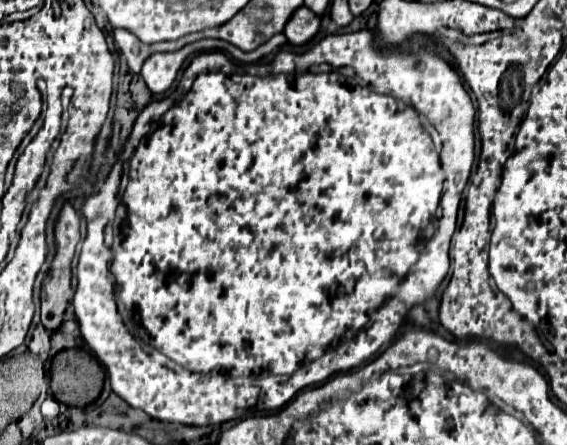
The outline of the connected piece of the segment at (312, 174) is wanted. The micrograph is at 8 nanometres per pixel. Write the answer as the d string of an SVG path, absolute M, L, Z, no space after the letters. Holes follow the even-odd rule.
M359 29L359 31L353 31L353 33L343 33L343 35L327 35L327 37L323 37L321 41L317 41L315 45L311 45L305 53L301 53L303 57L307 57L305 61L311 61L313 65L321 65L321 63L329 63L331 67L343 67L343 65L349 65L349 67L353 67L355 69L355 73L363 79L363 81L367 81L369 85L373 85L375 87L375 91L379 91L379 93L375 93L369 85L363 85L363 83L359 83L359 81L351 81L351 79L347 79L345 75L341 75L339 71L331 71L331 73L311 73L311 71L295 71L295 73L279 73L279 75L271 75L269 73L269 77L255 77L255 75L237 75L237 71L241 71L241 67L239 65L233 65L233 61L225 55L225 53L221 53L221 51L211 51L211 53L199 53L199 55L195 55L193 57L193 61L189 63L189 67L183 71L183 79L179 81L179 85L177 85L177 95L179 93L187 93L187 89L189 89L189 93L183 97L183 99L179 99L173 107L171 107L171 103L173 103L173 99L171 97L165 97L165 99L161 99L161 101L151 101L151 103L147 103L141 111L139 111L139 115L137 115L137 119L135 119L135 125L133 125L133 129L131 129L131 135L129 135L129 139L127 139L127 143L123 145L123 153L131 152L133 157L131 157L131 161L129 161L129 181L127 181L127 187L125 187L125 191L123 191L123 195L121 195L121 203L125 205L125 221L123 221L123 227L121 227L121 233L113 239L113 245L111 245L111 273L113 273L113 278L115 281L115 293L117 293L117 303L119 303L119 307L121 307L121 313L127 317L127 320L119 319L119 313L117 313L117 303L115 303L115 297L113 297L113 283L107 279L107 265L109 265L109 247L103 243L103 229L115 219L115 209L117 209L117 191L119 191L120 186L120 179L122 176L122 164L118 160L109 170L109 173L106 178L106 182L104 183L103 187L97 191L97 193L93 193L93 195L89 195L89 197L85 197L85 201L83 201L83 205L81 205L81 213L83 213L83 217L87 219L87 237L85 237L85 241L83 241L83 247L81 247L81 255L79 255L79 263L77 263L77 293L75 293L75 297L73 297L73 307L75 307L75 317L77 317L77 323L79 323L79 331L81 331L81 337L83 337L83 341L87 343L87 347L95 353L95 357L99 359L99 363L105 367L105 371L107 371L107 377L109 377L109 383L111 383L111 391L115 393L115 395L119 395L123 401L127 401L131 407L135 407L135 409L143 409L149 417L153 417L153 419L159 419L159 421L167 421L167 423L179 423L179 425L217 425L217 423L223 423L223 421L233 421L233 419L243 419L243 417L249 417L253 411L255 411L255 415L261 415L263 411L277 411L277 409L281 409L285 403L289 403L301 389L305 389L305 387L311 387L311 385L317 385L317 383L325 383L331 375L335 375L335 373L343 373L343 371L349 371L349 369L355 369L355 367L359 367L359 365L363 365L371 355L375 355L383 345L389 345L389 343L393 343L393 339L395 339L395 335L397 335L397 331L399 331L399 327L401 327L401 323L403 323L403 317L405 317L405 313L413 307L413 305L417 305L417 303L425 303L425 301L429 301L433 295L435 295L435 291L439 289L439 285L443 283L443 279L447 277L447 273L449 273L449 241L451 241L451 235L453 235L453 231L455 231L455 223L457 223L457 211L459 211L459 203L461 203L461 197L463 197L463 189L465 189L465 185L467 185L467 179L469 179L469 173L471 173L471 165L473 165L473 157L475 157L475 153L473 153L473 125L475 125L475 109L473 109L473 103L471 103L471 97L467 95L467 91L463 89L463 83L461 83L461 77L459 77L459 73L457 73L457 69L455 67L451 67L445 59L441 59L437 53L435 53L435 45L431 45L431 43L423 43L423 45L419 45L415 51L399 51L397 47L379 47L377 45L377 39L375 39L375 33L373 31L369 31L369 29ZM411 105L419 111L419 113L423 113L423 115L427 115L427 119L429 119L429 123L437 129L437 133L439 133L439 137L441 137L441 143L443 143L443 147L441 147L441 163L439 163L439 155L437 153L433 153L433 139L431 139L431 135L429 135L429 131L427 129L423 129L423 125L421 125L421 121L419 121L419 113L411 107ZM437 205L441 205L439 207L439 213L437 213L437 223L435 223L435 235L433 235L433 239L427 243L427 247L425 247L425 229L431 225L431 221L433 221L433 217L435 217L435 211L437 211ZM149 347L155 347L157 349L157 353L161 353L161 355L165 355L169 361L173 361L173 363L177 363L179 367L183 367L185 371L183 373L177 373L177 371L173 371L173 369L169 369L167 365L161 365L159 361L155 361L155 353L153 351L147 351Z

